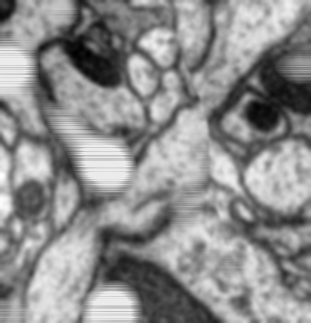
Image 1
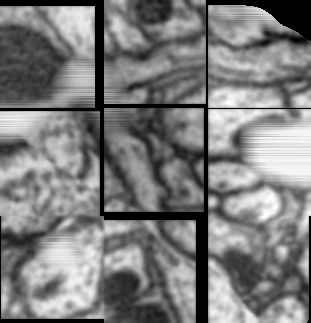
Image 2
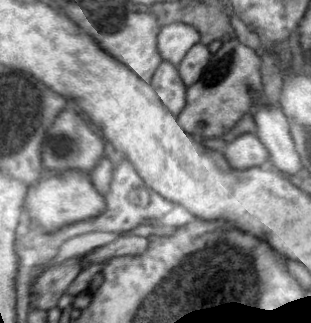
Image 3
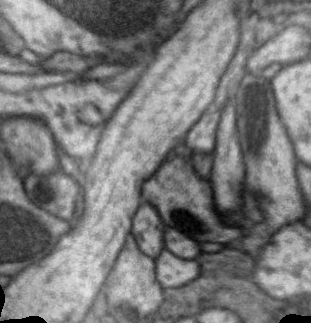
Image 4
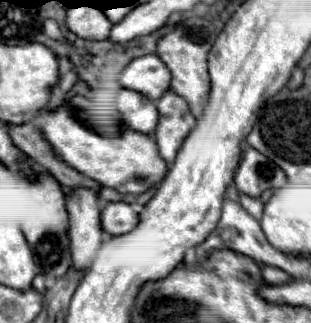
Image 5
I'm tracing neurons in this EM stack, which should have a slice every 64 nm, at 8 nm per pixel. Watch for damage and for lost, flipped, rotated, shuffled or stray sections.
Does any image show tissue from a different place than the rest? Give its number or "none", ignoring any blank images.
none

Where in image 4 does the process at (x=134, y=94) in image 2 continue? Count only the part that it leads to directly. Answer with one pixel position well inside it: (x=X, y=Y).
(x=202, y=133)

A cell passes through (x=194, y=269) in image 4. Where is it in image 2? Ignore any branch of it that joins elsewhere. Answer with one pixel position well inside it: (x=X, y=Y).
(x=258, y=207)

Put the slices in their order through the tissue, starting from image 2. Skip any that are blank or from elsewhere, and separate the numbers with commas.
2, 1, 5, 3, 4

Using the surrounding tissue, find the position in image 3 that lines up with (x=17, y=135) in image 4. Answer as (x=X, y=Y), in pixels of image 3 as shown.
(x=60, y=202)

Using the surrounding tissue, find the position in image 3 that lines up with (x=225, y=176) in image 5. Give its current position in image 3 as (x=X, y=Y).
(x=112, y=133)

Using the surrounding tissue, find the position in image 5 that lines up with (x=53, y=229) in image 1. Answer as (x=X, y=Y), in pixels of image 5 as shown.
(x=74, y=283)

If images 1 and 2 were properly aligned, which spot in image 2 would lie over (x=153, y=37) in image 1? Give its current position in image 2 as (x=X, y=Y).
(x=272, y=199)

